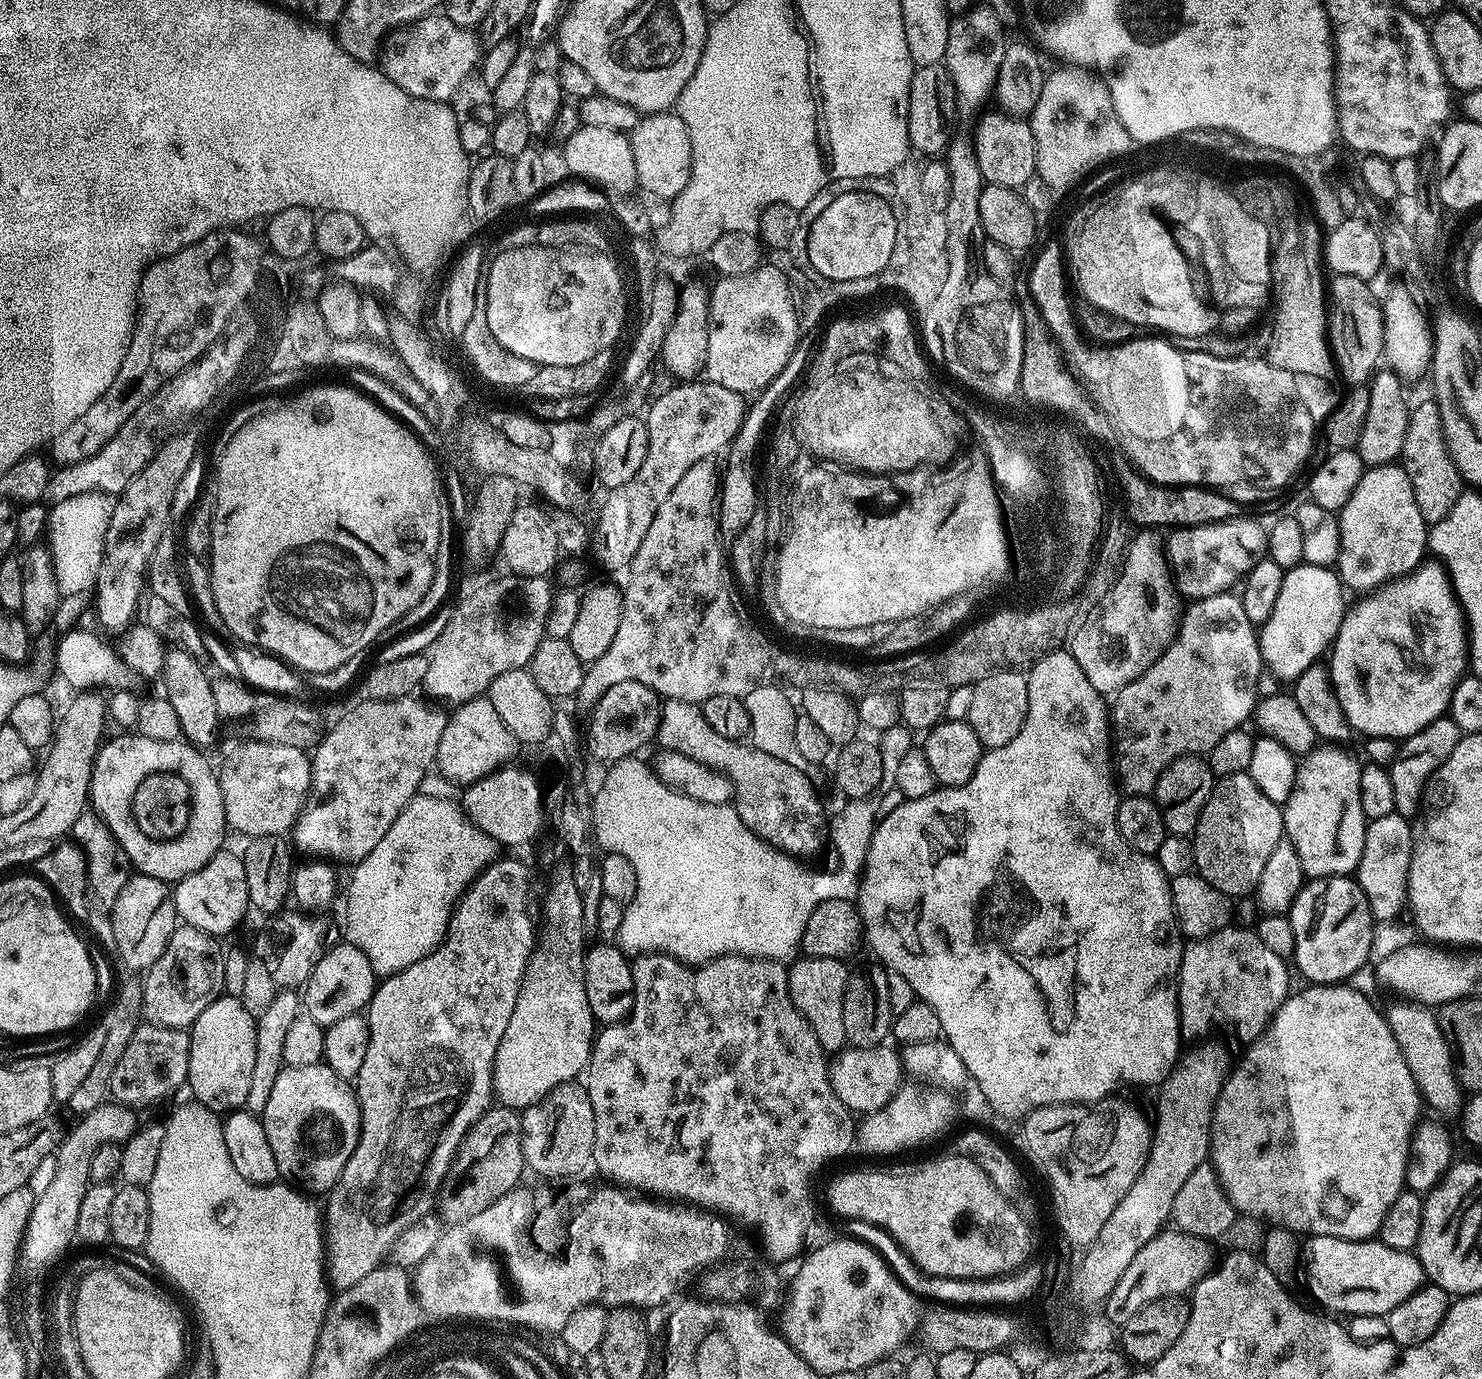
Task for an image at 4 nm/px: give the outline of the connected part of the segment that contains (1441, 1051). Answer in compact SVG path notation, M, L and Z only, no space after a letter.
M1396 998L1389 1008L1383 1009L1384 1021L1390 1026L1390 1034L1394 1034L1394 1042L1398 1042L1398 1050L1402 1050L1402 1058L1406 1058L1406 1066L1410 1066L1410 1074L1414 1074L1414 1082L1420 1090L1423 1103L1428 1104L1436 1112L1459 1113L1462 1107L1462 1089L1456 1080L1456 1067L1452 1064L1452 1051L1440 1029L1440 1017L1429 1005L1417 1004L1409 998Z

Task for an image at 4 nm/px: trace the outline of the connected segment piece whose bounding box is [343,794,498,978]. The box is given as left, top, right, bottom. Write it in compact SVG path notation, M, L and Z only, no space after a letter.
M423 794L413 796L412 801L402 810L402 814L398 814L398 818L394 818L394 826L390 826L390 830L386 830L382 842L378 842L378 846L374 846L374 850L370 850L370 854L366 854L366 858L362 858L353 867L356 869L352 872L352 881L348 884L348 901L344 904L343 939L349 944L358 946L358 950L362 950L362 954L366 954L366 958L370 958L370 966L376 971L377 977L380 978L392 976L393 973L404 970L406 966L426 958L426 954L430 954L443 942L448 923L452 917L452 909L459 902L461 893L493 860L497 859L498 852L496 851L498 851L496 841L473 826L472 821L465 816L461 805L457 801L455 804L454 801L447 800L444 796L423 796Z

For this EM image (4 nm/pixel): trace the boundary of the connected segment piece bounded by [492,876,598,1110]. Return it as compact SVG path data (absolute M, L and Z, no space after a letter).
M560 876L553 882L548 890L548 897L544 900L544 924L539 929L536 937L536 947L532 950L532 956L528 960L528 965L524 971L524 984L518 994L518 1002L514 1002L514 1014L510 1014L510 1023L506 1025L506 1034L498 1046L498 1054L494 1058L494 1070L492 1071L492 1087L494 1096L503 1107L523 1110L529 1108L531 1104L537 1104L550 1090L554 1090L563 1084L571 1084L577 1079L576 1076L585 1071L588 1066L588 1059L592 1056L592 1041L598 1031L598 1022L592 1017L590 1002L586 1002L586 982L584 981L584 953L586 951L586 935L583 926L584 894L580 892L579 883L568 876Z

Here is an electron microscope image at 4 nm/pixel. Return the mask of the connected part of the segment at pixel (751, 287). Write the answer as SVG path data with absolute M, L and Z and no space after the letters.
M768 262L761 263L759 268L755 268L754 270L750 270L750 274L738 274L737 276L726 276L720 279L717 279L717 284L714 283L711 285L710 288L710 295L708 297L708 363L706 365L706 376L707 379L713 380L718 386L726 386L726 390L734 390L735 392L739 392L741 394L749 394L748 392L751 392L751 394L757 394L763 391L765 387L767 387L769 384L773 383L773 380L775 376L782 370L787 369L789 367L790 362L788 362L788 359L792 356L792 351L796 348L796 334L798 335L798 327L797 327L797 319L796 319L796 312L795 307L792 304L791 300L791 290L789 288L789 277L784 277L784 272L780 268L775 268L774 265L768 264Z

